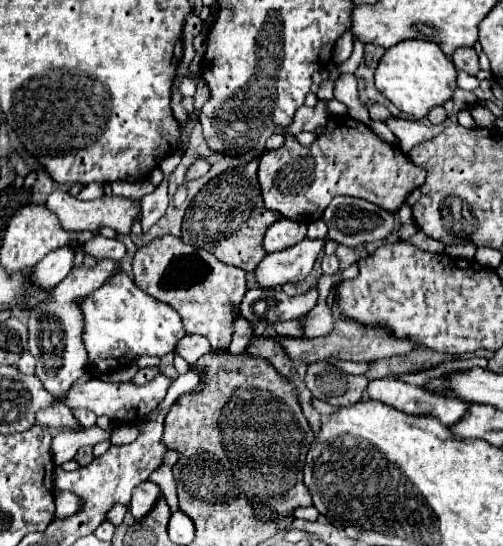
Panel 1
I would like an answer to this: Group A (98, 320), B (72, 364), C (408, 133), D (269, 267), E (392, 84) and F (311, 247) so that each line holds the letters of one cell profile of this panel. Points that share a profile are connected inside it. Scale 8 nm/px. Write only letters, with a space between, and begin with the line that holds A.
A
B
C
D F
E

